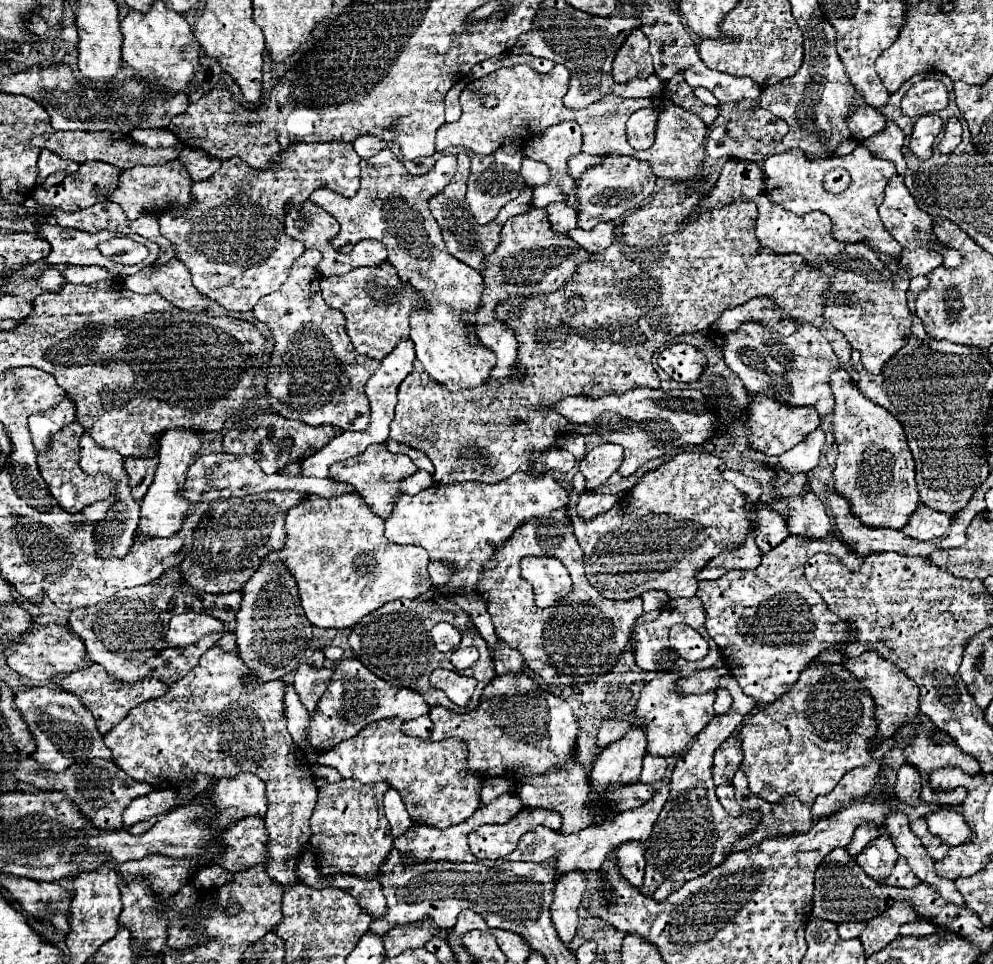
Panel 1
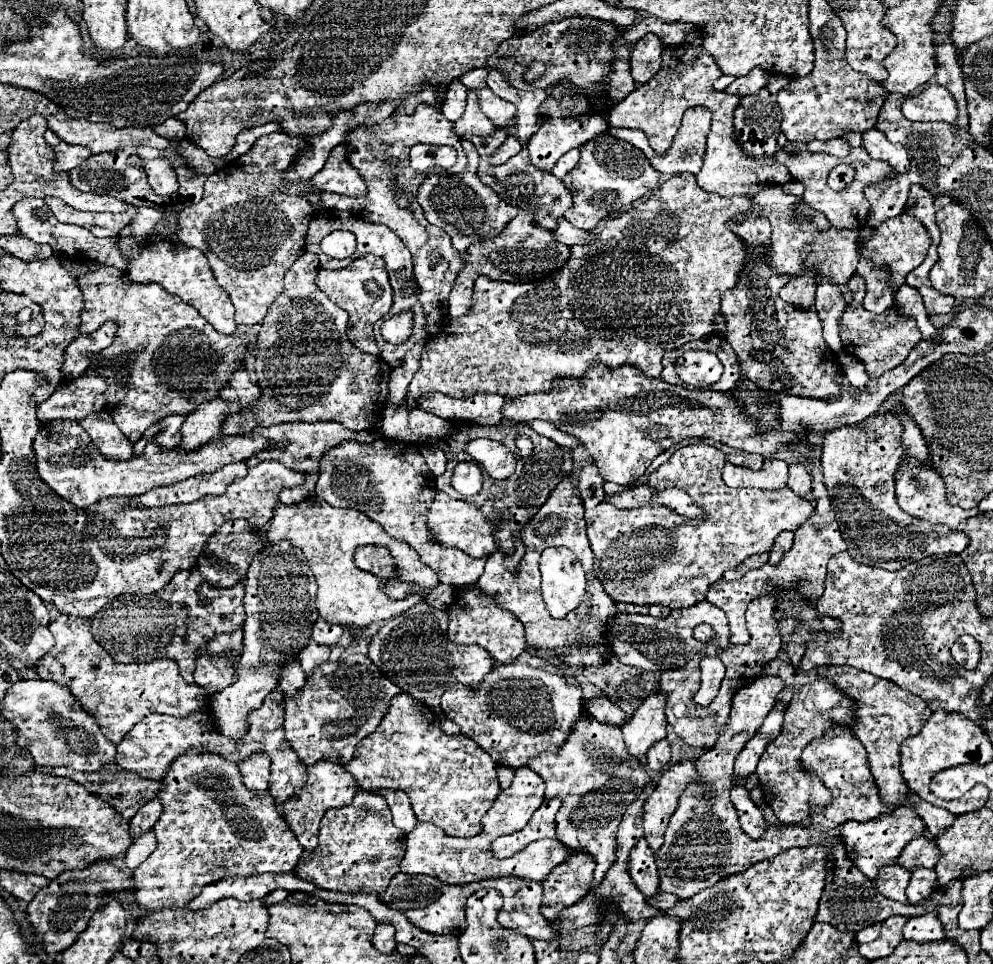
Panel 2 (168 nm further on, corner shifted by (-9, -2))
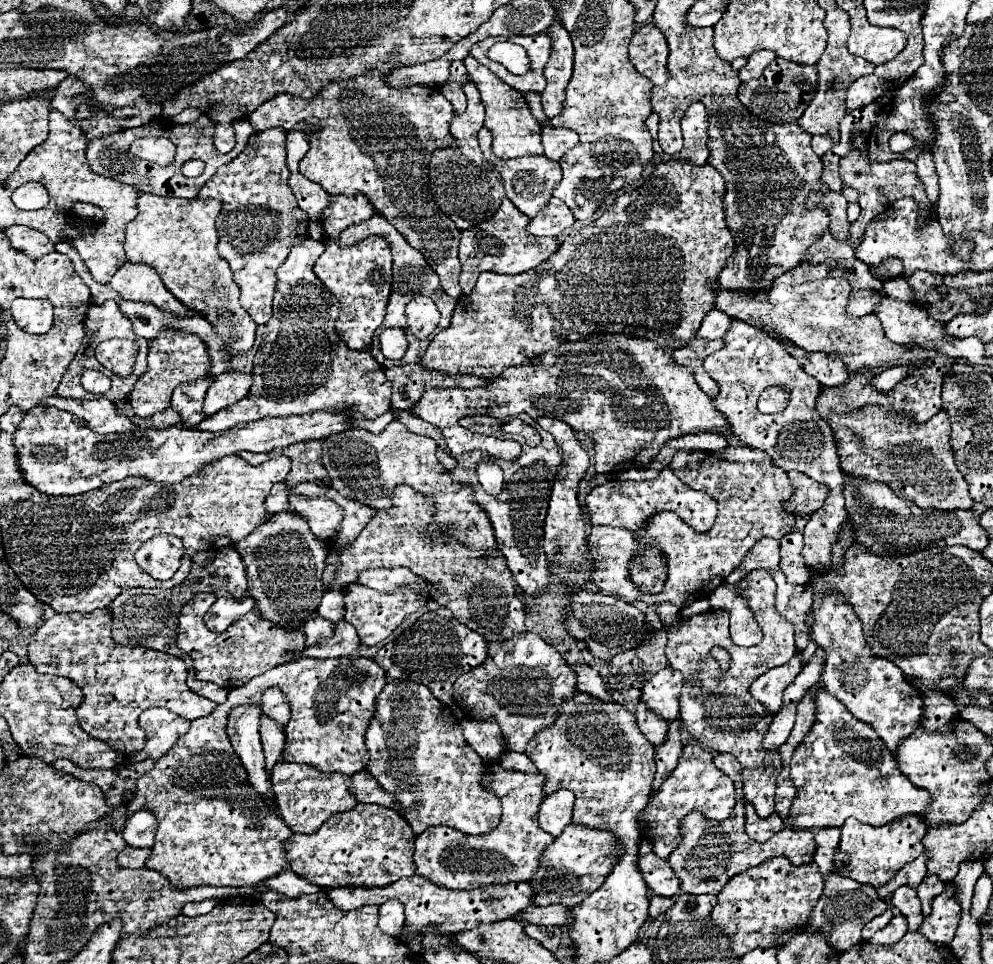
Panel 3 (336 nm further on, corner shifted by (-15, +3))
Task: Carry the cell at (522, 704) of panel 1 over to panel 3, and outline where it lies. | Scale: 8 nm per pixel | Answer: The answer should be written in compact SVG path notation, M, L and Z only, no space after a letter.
M524 632L520 638L510 638L508 642L490 642L488 644L488 660L470 670L468 674L460 676L454 682L454 700L462 708L466 718L472 720L488 720L496 718L502 730L504 748L512 752L524 752L526 744L544 728L552 726L558 718L560 706L564 700L570 700L576 696L576 672L566 664L562 654L550 646L546 640L542 640L538 634Z

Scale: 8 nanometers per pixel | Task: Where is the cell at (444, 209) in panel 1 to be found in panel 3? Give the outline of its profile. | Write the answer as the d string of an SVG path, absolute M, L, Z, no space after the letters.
M468 82L464 86L464 92L468 98L466 112L456 116L450 126L450 132L458 140L460 146L456 150L448 150L448 148L436 150L430 160L430 166L428 166L432 198L434 198L436 206L450 220L454 220L458 230L468 230L470 226L492 218L492 214L496 214L496 210L500 208L500 202L506 196L502 180L496 176L494 166L490 166L490 162L484 160L484 156L478 148L476 134L484 124L484 104L480 102L480 94L472 82Z

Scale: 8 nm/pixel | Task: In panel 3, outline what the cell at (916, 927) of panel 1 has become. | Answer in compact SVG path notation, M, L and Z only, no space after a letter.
M948 884L946 890L932 902L932 912L924 916L920 932L936 944L950 944L960 920L960 906L954 900L954 886Z

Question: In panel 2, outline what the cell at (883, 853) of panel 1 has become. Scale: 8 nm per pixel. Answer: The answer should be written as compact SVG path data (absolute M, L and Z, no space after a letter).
M898 865L882 867L882 873L876 879L876 889L892 901L906 903L906 887L910 881L910 873Z

